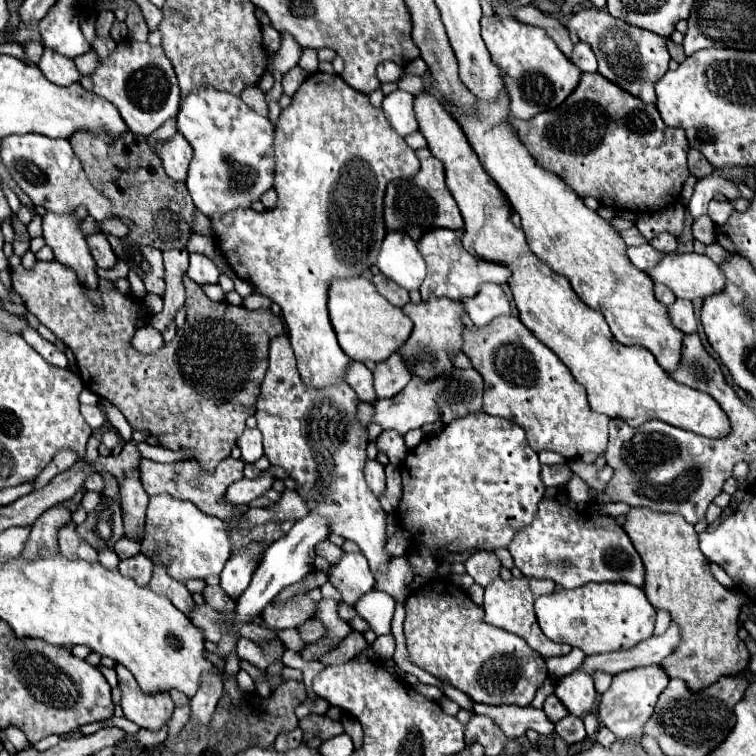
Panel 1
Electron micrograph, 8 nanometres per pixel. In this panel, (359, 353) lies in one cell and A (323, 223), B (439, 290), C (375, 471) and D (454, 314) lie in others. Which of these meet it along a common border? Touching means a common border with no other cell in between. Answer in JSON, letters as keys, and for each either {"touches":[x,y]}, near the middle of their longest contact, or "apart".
{"A":{"touches":[328,311]},"B":"apart","C":"apart","D":{"touches":[412,327]}}

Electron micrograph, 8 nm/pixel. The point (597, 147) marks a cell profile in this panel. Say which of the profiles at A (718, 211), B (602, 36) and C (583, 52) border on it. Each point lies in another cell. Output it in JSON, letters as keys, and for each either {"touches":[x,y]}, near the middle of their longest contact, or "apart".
{"A":"apart","B":{"touches":[623,89]},"C":{"touches":[589,72]}}

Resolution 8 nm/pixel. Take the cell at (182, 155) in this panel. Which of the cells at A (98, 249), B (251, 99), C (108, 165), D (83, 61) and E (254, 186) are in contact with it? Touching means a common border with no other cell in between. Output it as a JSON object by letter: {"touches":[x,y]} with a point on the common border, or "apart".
{"A":"apart","B":"apart","C":{"touches":[166,172]},"D":"apart","E":{"touches":[191,153]}}

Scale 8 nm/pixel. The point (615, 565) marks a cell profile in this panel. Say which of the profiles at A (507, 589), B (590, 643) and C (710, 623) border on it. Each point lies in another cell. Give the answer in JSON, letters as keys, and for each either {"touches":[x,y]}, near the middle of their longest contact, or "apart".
{"A":{"touches":[541,579]},"B":{"touches":[603,581]},"C":{"touches":[637,553]}}

